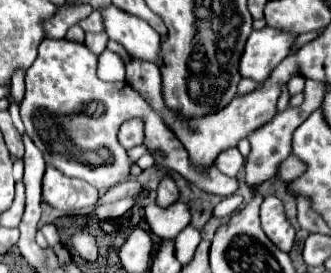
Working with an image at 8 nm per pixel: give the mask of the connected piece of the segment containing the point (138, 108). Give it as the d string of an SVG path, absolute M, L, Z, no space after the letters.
M45 38L39 44L39 56L37 56L35 64L25 74L27 92L25 92L25 100L21 102L21 120L25 124L27 136L41 150L47 164L55 166L65 176L81 178L81 180L89 182L91 186L95 186L99 192L105 192L111 186L123 182L129 176L129 168L131 168L125 148L117 142L119 126L129 118L141 118L145 124L145 130L147 130L149 150L161 150L161 158L157 158L157 154L153 156L155 164L179 172L183 178L187 178L189 182L195 182L195 186L199 186L205 192L213 192L219 196L231 196L237 190L237 180L221 174L215 166L207 166L207 168L193 166L185 146L165 126L161 116L149 108L149 104L139 96L139 92L135 92L127 82L103 82L97 78L95 70L97 70L97 56L85 44L77 44L67 38L61 38L61 40Z

